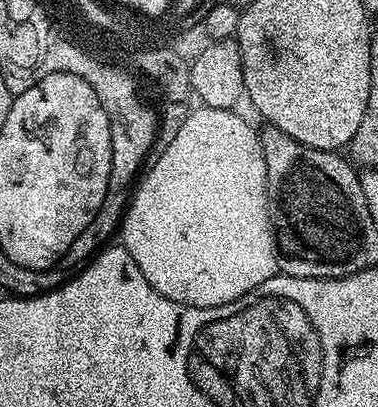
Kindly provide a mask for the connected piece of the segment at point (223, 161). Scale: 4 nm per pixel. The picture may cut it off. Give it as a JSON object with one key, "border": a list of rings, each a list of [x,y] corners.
{"border":[[[194,107],[183,126],[180,127],[179,134],[172,140],[171,146],[163,150],[148,165],[144,175],[140,177],[139,183],[136,185],[136,188],[138,187],[137,193],[134,196],[132,194],[128,201],[124,219],[120,223],[120,243],[129,251],[131,258],[135,258],[135,266],[139,266],[139,270],[143,270],[143,278],[147,278],[150,286],[171,302],[179,302],[187,306],[199,306],[200,308],[223,306],[227,302],[235,302],[243,294],[255,290],[255,286],[259,286],[278,275],[279,249],[275,239],[275,229],[269,215],[269,195],[265,193],[267,170],[265,169],[265,155],[261,149],[261,138],[258,129],[256,127],[253,129],[243,117],[236,116],[237,114],[236,111],[227,108]]]}

